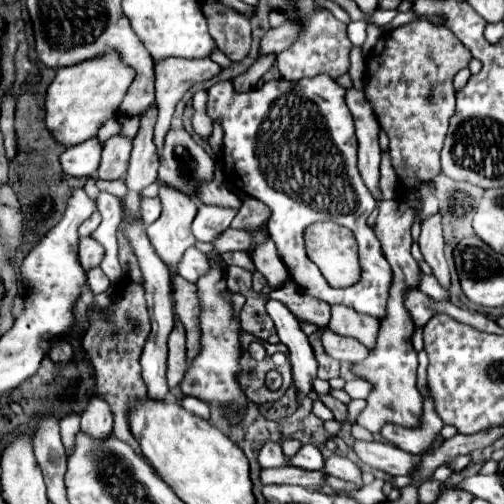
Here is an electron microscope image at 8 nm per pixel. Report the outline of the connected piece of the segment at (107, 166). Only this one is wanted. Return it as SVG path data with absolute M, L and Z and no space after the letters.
M115 134L105 142L101 166L97 170L97 176L103 180L123 180L127 172L127 162L131 154L133 138L125 134Z

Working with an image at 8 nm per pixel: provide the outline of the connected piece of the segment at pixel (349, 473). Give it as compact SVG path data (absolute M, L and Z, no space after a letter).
M331 454L331 456L325 460L323 472L329 474L329 476L337 476L337 478L355 482L355 484L361 486L361 470L357 470L357 464L353 464L353 462L351 462L349 458L345 458L345 456Z

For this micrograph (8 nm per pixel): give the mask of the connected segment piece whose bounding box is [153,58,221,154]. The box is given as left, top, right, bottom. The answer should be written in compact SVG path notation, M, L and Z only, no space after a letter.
M167 58L163 62L155 62L155 104L159 110L159 118L155 124L155 146L157 154L163 148L163 138L167 136L171 116L175 112L175 104L181 100L181 96L195 84L203 84L215 76L221 74L221 66L215 64L211 58L201 58L201 60L185 60L185 58Z

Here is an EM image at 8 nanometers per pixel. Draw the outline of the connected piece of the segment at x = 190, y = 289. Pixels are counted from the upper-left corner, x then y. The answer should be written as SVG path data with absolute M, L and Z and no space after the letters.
M177 276L173 280L175 284L175 312L179 320L183 322L186 330L186 363L193 364L193 360L201 352L201 326L199 326L199 314L201 314L201 304L197 296L197 286L183 280Z

